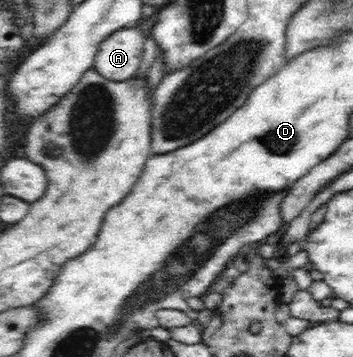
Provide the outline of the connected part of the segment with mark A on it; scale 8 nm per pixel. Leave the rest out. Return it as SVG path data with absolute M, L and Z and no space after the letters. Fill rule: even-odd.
M137 27L115 31L98 48L92 68L115 84L132 79L139 70L145 40L146 32Z

